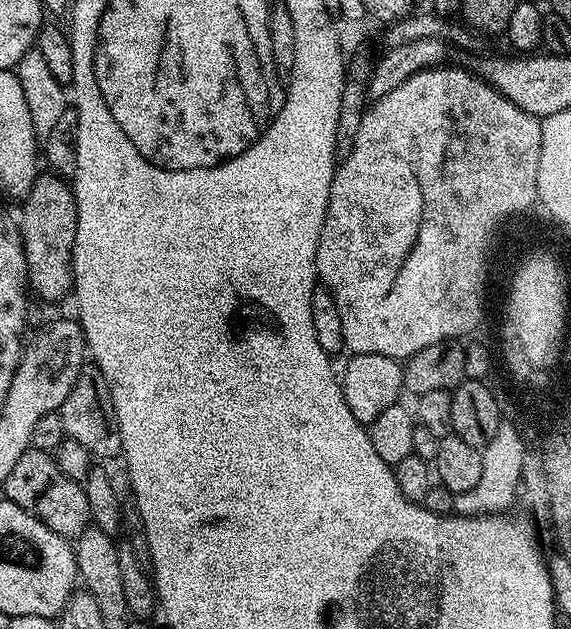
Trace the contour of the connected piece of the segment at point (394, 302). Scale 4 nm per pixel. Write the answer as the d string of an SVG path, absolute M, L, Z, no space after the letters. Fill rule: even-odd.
M446 67L420 70L400 82L392 94L384 94L384 98L373 101L362 113L356 142L352 142L352 154L348 154L348 158L337 165L334 174L328 210L324 214L324 226L316 246L316 270L321 287L330 293L336 302L336 310L340 310L344 342L346 348L354 354L384 354L393 360L405 362L433 344L469 337L467 329L484 310L481 290L483 249L486 249L487 237L490 237L491 229L507 213L516 212L526 207L526 204L534 208L538 199L536 170L540 170L541 119L520 110L516 102L508 102L504 94L496 91L491 84L479 80L473 71Z

